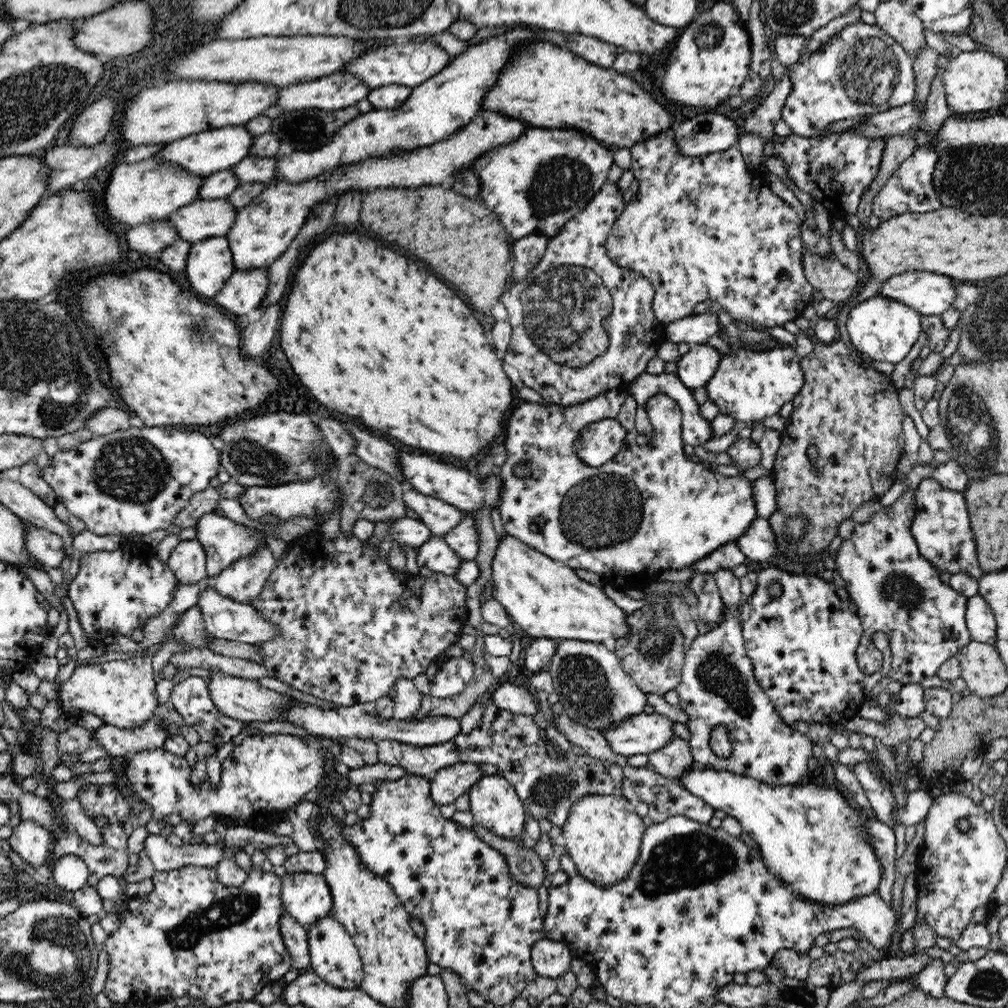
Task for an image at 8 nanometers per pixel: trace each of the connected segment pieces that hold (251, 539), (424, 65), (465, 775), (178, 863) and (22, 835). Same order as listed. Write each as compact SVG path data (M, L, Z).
M206 512L202 518L198 518L198 524L194 528L197 531L196 539L206 551L208 577L220 574L242 555L257 551L262 543L266 543L265 540L256 538L251 528L234 523L215 512Z
M408 39L401 40L392 46L388 45L384 48L381 46L364 52L360 58L354 58L352 62L348 62L343 72L352 73L352 75L362 79L362 83L366 83L371 89L388 85L414 88L420 86L430 76L434 76L434 74L446 68L450 61L450 54L446 53L446 50L436 43L430 41L414 43L411 39Z
M459 763L441 768L430 780L432 802L438 806L452 804L458 796L468 793L485 774L480 763Z
M150 833L144 842L144 849L154 864L155 871L169 871L186 865L198 865L215 867L218 862L224 859L234 859L236 849L226 847L224 839L220 838L215 843L184 844L174 846L166 841L166 837Z
M20 822L8 840L8 844L34 868L48 865L52 834L38 822Z

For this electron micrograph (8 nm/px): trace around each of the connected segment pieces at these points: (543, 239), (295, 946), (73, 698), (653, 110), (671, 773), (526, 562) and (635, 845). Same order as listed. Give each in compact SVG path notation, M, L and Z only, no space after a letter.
M534 232L530 236L518 239L516 244L512 244L513 256L516 258L512 282L519 283L527 277L529 272L532 272L532 268L536 268L536 264L544 257L548 241L549 238L544 234Z
M284 912L280 918L280 933L284 937L284 944L290 953L293 969L300 973L312 972L310 961L310 947L308 947L308 933L306 927L294 920L292 915Z
M150 655L135 657L127 660L112 660L104 663L88 663L75 668L72 676L59 684L59 700L64 702L64 708L78 708L78 710L92 713L100 717L105 725L117 728L140 728L154 716L159 705L156 692L157 683L154 681L154 670Z
M541 40L512 56L482 100L482 109L508 114L529 126L581 131L611 150L629 149L676 126L674 114L626 74L612 67L600 68L564 47Z
M679 737L661 750L650 754L649 764L662 776L676 781L678 781L678 778L682 778L684 772L688 772L688 770L692 770L697 766L689 742Z
M506 534L500 538L491 565L494 599L506 607L508 614L513 619L513 627L523 634L526 641L546 637L602 643L606 640L628 638L632 632L632 629L628 627L628 621L626 621L627 613L616 606L616 603L601 588L580 579L573 568L552 560L544 553L520 542L514 536Z
M586 795L571 806L563 825L563 837L568 855L577 872L594 884L607 887L622 880L636 864L645 832L643 819L624 795Z

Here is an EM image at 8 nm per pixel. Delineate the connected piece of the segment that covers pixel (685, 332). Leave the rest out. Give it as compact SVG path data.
M716 312L692 314L686 318L671 322L665 326L665 340L672 343L685 342L697 345L707 342L714 335L719 335L722 327L719 326Z

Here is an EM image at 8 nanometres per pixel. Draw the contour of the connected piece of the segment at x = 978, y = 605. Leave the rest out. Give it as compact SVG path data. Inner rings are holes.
M982 595L968 598L966 626L972 641L994 645L996 642L996 619Z

